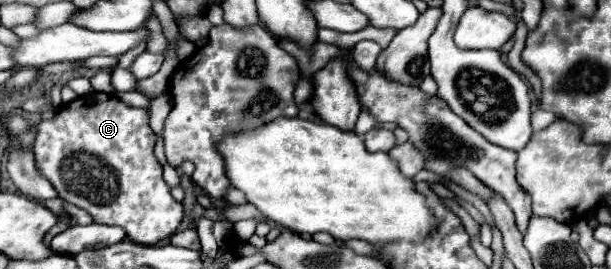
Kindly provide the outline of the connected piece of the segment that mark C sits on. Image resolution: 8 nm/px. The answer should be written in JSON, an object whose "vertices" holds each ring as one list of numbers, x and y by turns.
{"vertices":[[93,92,61,106,53,120,43,120,39,124,35,158,37,168,55,186,57,194,89,212,93,222,119,226,137,244,157,244,179,228,183,220,183,204,171,196,171,188,163,180,163,166,153,154,155,142,157,136,149,128,149,112,145,108,133,108,123,104,117,96]]}

